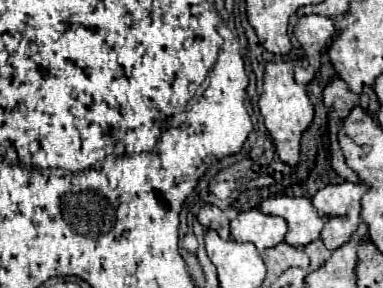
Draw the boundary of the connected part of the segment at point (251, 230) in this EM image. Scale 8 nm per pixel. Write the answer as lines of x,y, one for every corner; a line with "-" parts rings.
258,208
240,212
230,222
230,232
236,242
252,242
260,252
276,246
284,240
288,226
286,220
274,218
270,214
260,212

